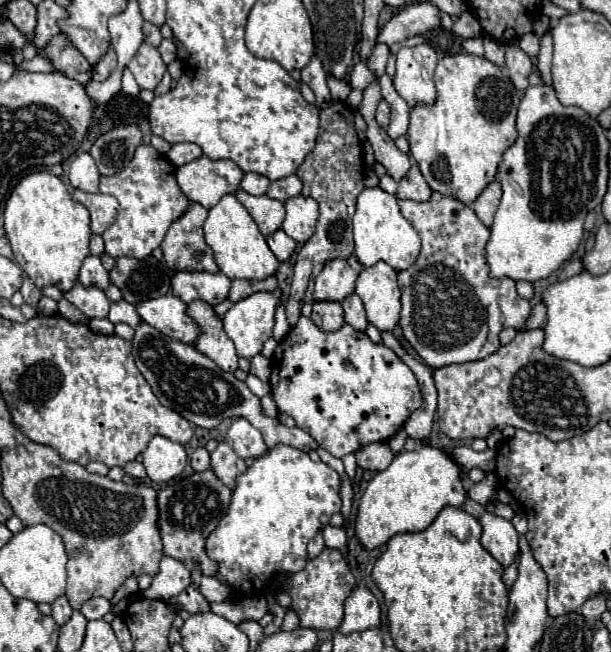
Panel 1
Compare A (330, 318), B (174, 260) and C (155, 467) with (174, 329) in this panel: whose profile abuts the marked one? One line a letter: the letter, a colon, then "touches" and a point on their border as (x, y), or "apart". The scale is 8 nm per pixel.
A: apart
B: apart
C: apart

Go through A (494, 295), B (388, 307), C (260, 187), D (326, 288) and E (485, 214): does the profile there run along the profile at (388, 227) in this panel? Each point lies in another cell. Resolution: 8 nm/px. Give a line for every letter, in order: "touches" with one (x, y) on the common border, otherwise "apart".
A: touches (417, 234)
B: touches (383, 262)
C: apart
D: touches (358, 260)
E: apart

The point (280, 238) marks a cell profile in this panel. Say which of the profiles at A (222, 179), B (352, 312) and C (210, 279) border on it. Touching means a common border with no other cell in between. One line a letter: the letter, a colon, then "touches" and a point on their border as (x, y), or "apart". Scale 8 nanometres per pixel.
A: apart
B: apart
C: apart

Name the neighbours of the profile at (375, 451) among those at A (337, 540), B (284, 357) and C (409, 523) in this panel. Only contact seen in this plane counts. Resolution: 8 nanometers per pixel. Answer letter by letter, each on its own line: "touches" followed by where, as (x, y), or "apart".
A: apart
B: touches (370, 444)
C: touches (388, 466)

